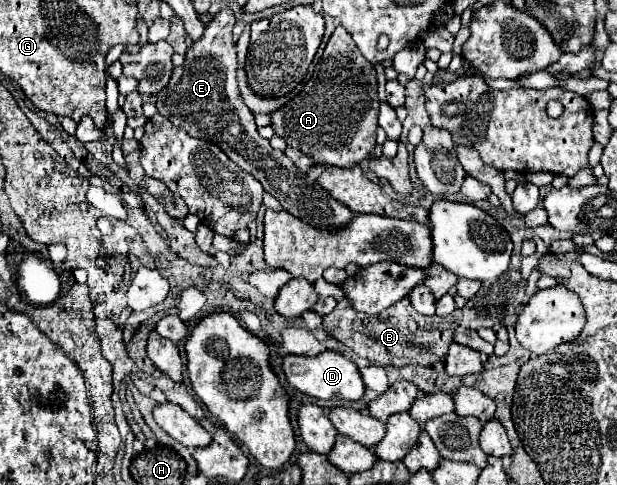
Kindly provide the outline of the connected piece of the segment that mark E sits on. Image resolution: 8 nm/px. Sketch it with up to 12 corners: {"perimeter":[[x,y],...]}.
{"perimeter":[[232,26],[202,40],[158,112],[222,146],[292,216],[342,230],[356,214],[258,136],[236,82]]}

